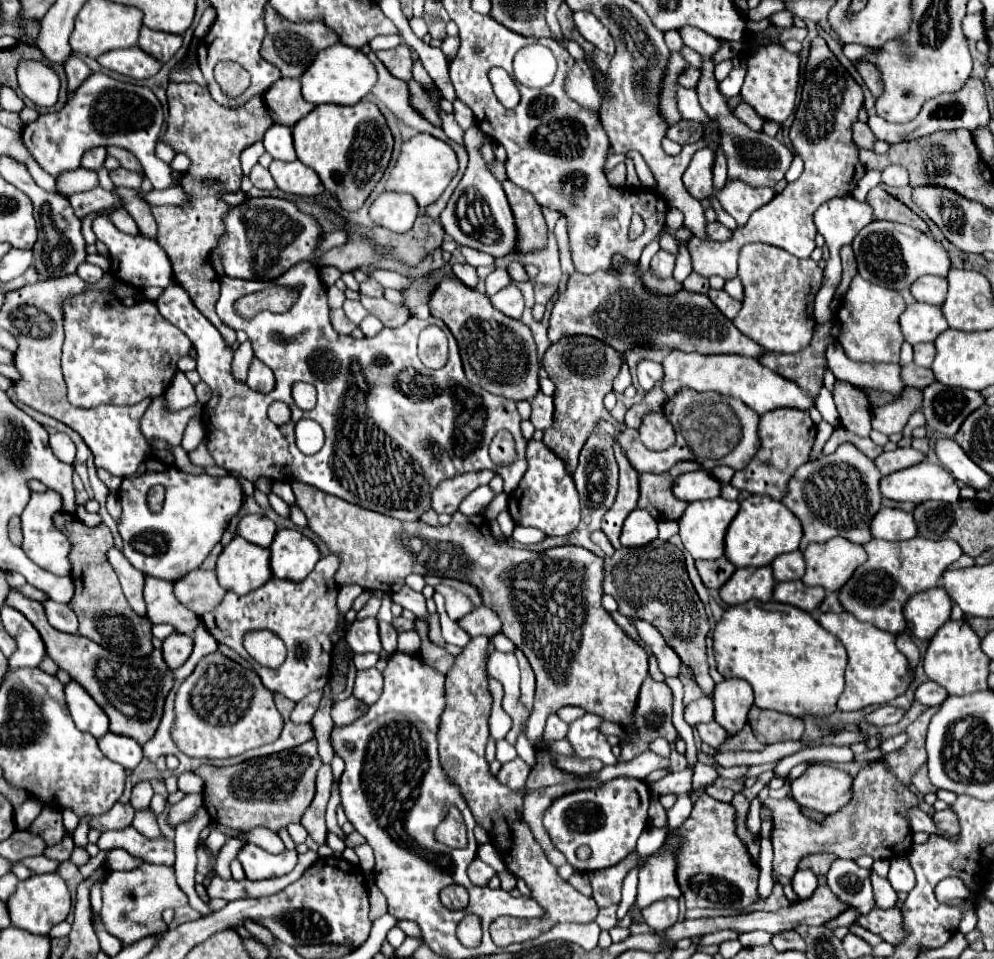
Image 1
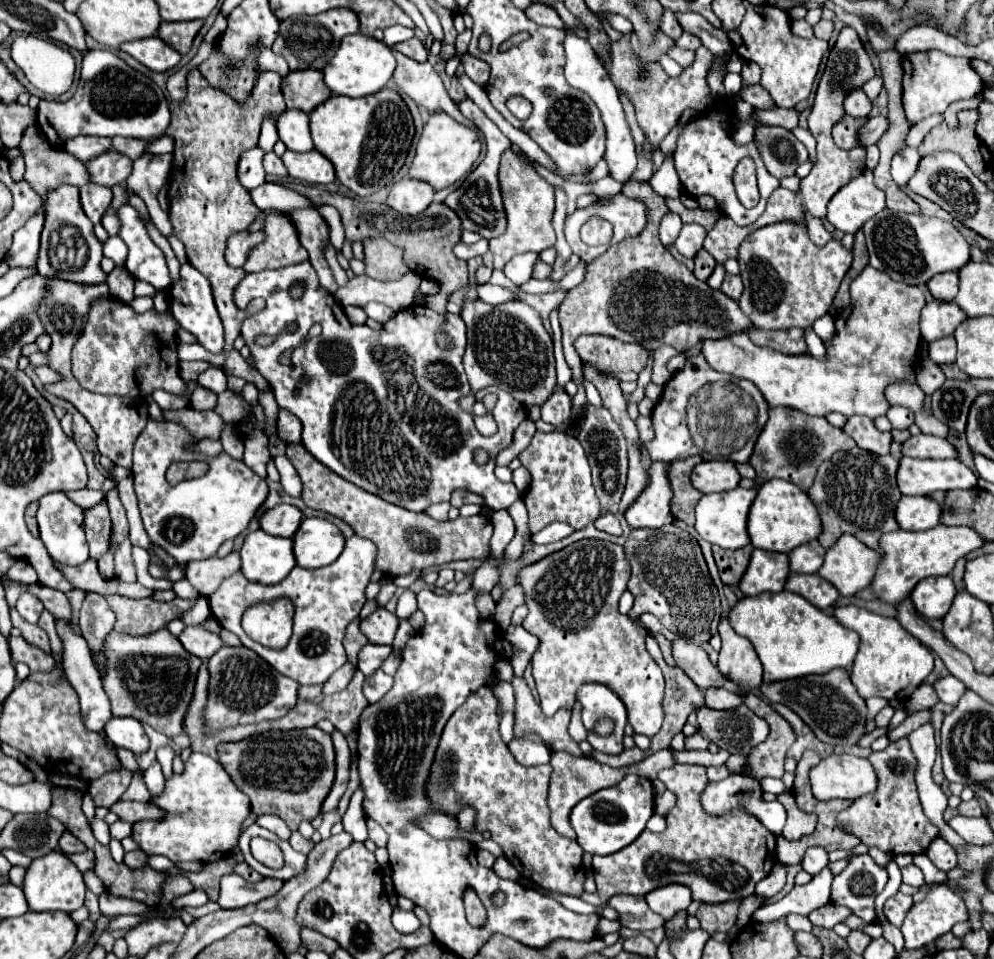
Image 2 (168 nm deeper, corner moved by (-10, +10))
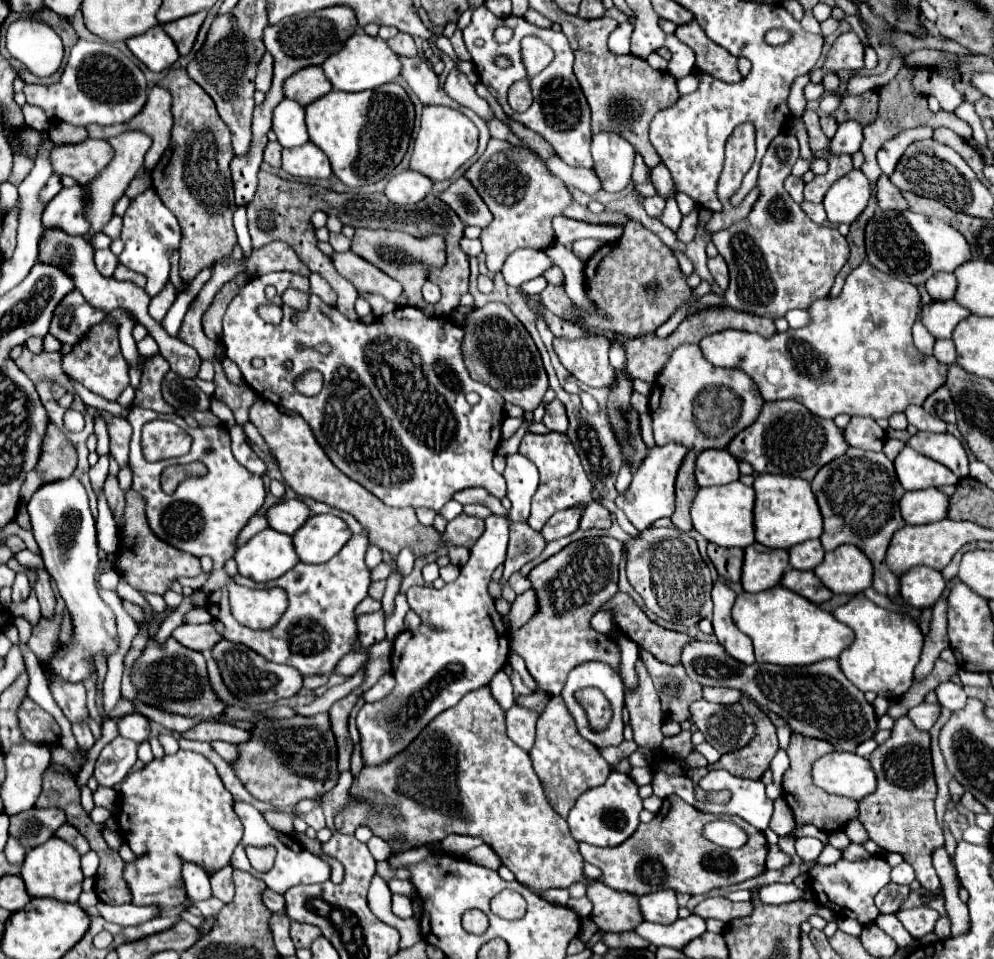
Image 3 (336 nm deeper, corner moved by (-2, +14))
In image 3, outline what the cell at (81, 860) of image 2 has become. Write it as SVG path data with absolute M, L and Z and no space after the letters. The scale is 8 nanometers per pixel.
M93 850L87 852L85 856L81 856L81 868L83 868L85 876L95 876L97 866L99 866L99 858L97 858L97 854Z

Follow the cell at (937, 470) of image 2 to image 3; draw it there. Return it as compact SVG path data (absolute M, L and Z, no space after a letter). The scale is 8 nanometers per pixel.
M905 446L895 458L895 470L905 490L939 488L943 484L957 484L957 476L943 464Z

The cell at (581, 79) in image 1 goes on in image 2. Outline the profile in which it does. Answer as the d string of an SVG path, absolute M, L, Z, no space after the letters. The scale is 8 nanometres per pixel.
M565 26L565 54L567 54L567 64L565 64L565 78L567 78L567 82L573 88L585 92L597 104L597 108L601 110L601 118L603 118L603 124L605 124L605 130L607 130L605 160L609 164L611 176L615 180L619 180L619 182L627 182L631 178L631 174L635 172L637 156L635 156L635 144L633 144L633 138L631 138L625 114L623 114L623 106L621 106L619 96L617 96L617 88L613 86L605 66L601 64L599 56L589 46L587 38L577 36L575 26Z

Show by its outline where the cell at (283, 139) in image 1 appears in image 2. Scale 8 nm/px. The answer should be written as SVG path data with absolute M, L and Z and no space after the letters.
M285 110L283 116L277 118L279 140L293 152L307 152L313 148L313 140L309 134L309 116L305 112Z

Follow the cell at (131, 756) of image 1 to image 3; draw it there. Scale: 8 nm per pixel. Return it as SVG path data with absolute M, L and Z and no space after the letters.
M127 714L123 716L123 720L119 722L119 734L141 744L143 740L149 738L149 732L151 732L151 722L147 716L143 714Z

